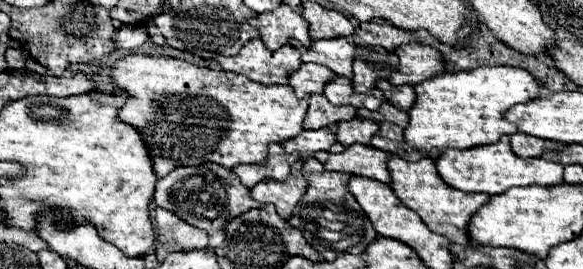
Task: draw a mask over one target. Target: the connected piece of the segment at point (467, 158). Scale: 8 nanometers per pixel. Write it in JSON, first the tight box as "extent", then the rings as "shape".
{"extent":[437,137,563,193],"shape":[[[501,137],[497,143],[471,147],[471,149],[447,149],[437,159],[437,171],[441,179],[465,193],[477,191],[477,193],[505,193],[511,187],[525,187],[525,185],[559,185],[563,183],[563,163],[547,161],[541,157],[529,157],[521,159],[511,151],[509,137]]]}

